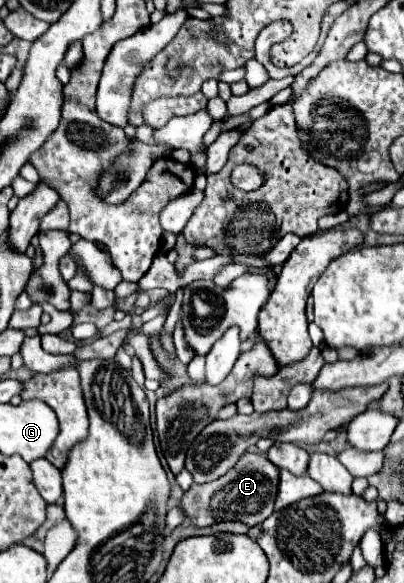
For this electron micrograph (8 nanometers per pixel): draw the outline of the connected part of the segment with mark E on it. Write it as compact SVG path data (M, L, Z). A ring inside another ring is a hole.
M244 453L234 469L224 477L206 485L192 485L180 499L180 509L196 527L210 527L220 521L242 521L248 527L260 525L274 511L274 499L278 493L280 469L268 461L262 453Z

